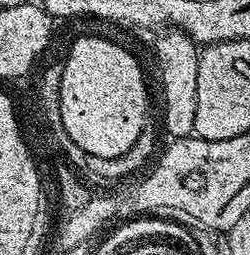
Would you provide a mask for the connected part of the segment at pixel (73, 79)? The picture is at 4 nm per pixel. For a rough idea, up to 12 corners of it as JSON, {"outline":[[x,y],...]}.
{"outline":[[96,33],[64,55],[61,119],[118,157],[148,122],[127,47]]}

